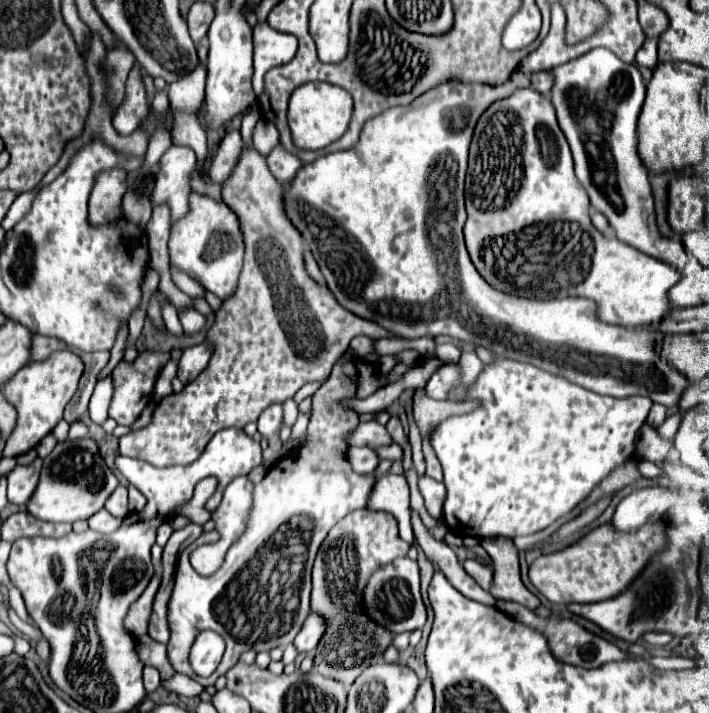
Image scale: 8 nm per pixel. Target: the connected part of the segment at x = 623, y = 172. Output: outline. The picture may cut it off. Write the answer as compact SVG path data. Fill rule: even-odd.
M593 48L591 52L579 56L577 60L571 60L563 66L553 68L553 76L555 76L555 86L551 90L553 94L551 102L557 110L559 126L563 134L567 136L567 142L573 152L575 176L585 188L591 200L591 206L607 216L609 224L615 228L617 238L621 242L631 244L637 250L653 258L661 258L669 264L675 264L679 266L679 270L683 270L683 266L687 264L687 254L683 250L681 240L665 240L657 232L653 196L651 196L651 186L647 178L649 172L637 152L637 120L639 120L639 112L645 100L645 84L637 66L621 62L609 48Z

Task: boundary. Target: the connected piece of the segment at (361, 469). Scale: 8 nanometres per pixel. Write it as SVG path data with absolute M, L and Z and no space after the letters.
M357 446L347 448L347 460L353 472L357 474L371 474L379 464L377 454L371 448L357 448Z

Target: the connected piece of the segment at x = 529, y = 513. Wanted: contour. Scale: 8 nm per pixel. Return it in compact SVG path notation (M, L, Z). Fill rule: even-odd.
M493 356L493 362L485 364L465 392L463 400L477 400L479 406L467 414L439 422L429 434L447 486L443 518L447 528L461 538L527 536L545 530L555 520L573 512L615 468L635 456L639 428L653 406L645 396L623 400L601 396L563 376L501 356Z

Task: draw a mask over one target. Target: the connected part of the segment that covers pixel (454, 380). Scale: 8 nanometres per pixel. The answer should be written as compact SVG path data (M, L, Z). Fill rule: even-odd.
M443 364L427 382L425 392L433 400L449 400L451 392L461 388L461 366L459 364Z

